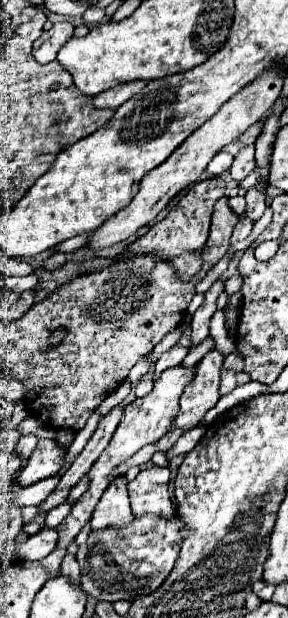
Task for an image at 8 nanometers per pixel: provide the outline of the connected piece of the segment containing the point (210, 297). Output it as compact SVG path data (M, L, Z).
M218 278L212 284L212 288L204 294L202 306L192 314L192 324L190 324L190 330L192 330L190 340L192 340L192 344L190 344L190 348L198 346L202 340L208 338L208 334L210 334L208 332L208 322L210 322L210 316L216 312L216 298L218 298L218 294L222 290L224 290L224 282L222 282L222 278Z

